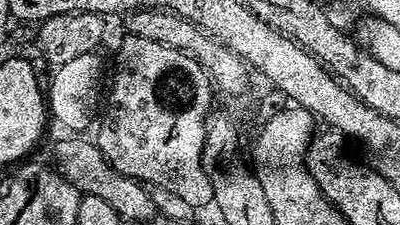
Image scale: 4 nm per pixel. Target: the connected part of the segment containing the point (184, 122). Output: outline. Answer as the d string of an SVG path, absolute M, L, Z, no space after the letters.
M126 39L114 57L110 94L107 97L105 94L104 108L97 122L98 150L108 163L112 163L112 167L116 167L116 171L135 177L147 186L172 191L172 195L180 195L180 199L185 199L192 206L209 206L214 200L214 192L202 166L202 148L206 142L206 123L212 113L210 93L210 77L196 59L163 43Z

